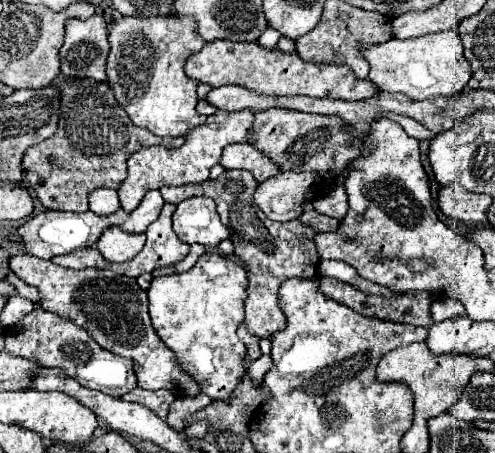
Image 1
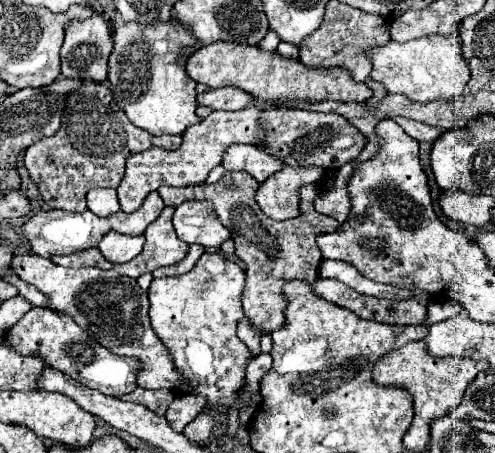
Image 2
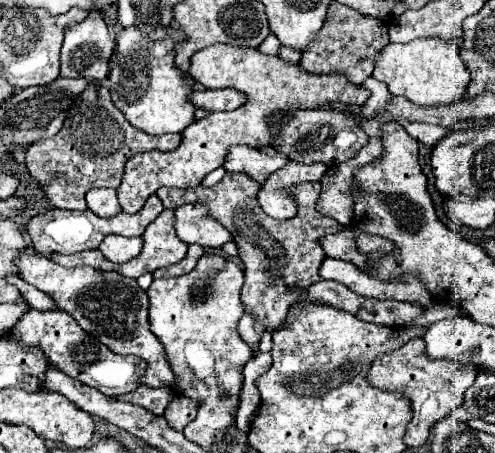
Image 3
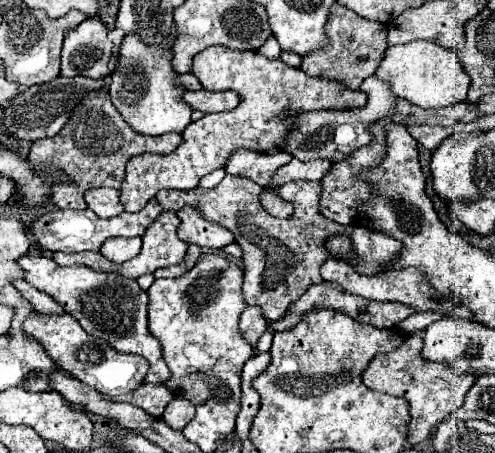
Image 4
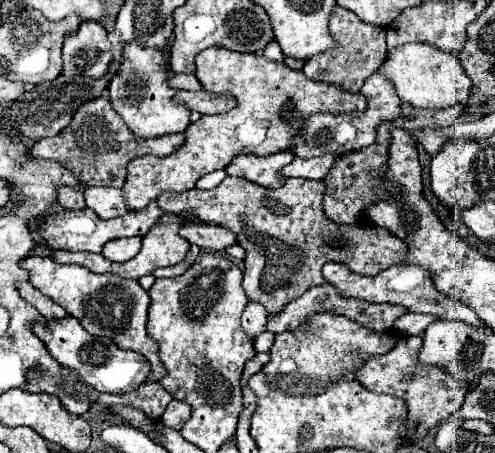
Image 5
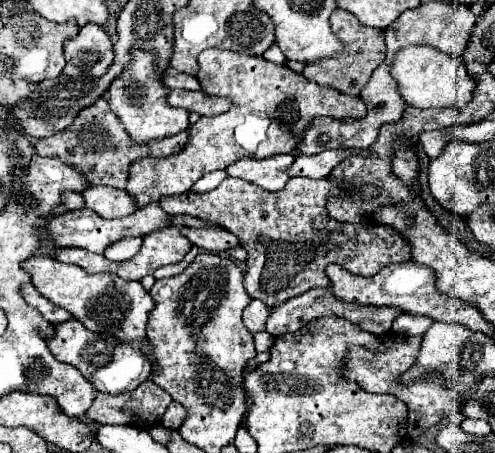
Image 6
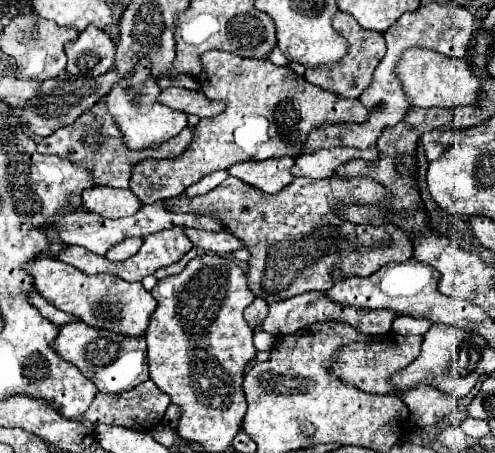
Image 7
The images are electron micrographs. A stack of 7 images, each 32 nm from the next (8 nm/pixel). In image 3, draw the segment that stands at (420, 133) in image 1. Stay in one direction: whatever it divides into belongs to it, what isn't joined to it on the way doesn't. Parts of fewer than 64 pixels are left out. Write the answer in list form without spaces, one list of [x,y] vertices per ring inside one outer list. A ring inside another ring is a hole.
[[[398,118],[398,124],[404,126],[404,130],[418,142],[422,144],[428,144],[428,146],[434,146],[444,134],[448,134],[446,128],[440,128],[440,126],[428,126],[428,124],[422,124],[422,122],[408,122],[408,120],[402,120]]]

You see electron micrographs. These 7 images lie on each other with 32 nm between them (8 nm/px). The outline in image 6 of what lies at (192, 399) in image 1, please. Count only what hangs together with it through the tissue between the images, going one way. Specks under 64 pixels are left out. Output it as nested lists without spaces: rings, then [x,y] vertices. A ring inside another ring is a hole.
[[[170,402],[170,406],[166,408],[166,414],[162,416],[162,426],[170,428],[170,430],[178,430],[182,426],[186,418],[186,408],[178,402]]]

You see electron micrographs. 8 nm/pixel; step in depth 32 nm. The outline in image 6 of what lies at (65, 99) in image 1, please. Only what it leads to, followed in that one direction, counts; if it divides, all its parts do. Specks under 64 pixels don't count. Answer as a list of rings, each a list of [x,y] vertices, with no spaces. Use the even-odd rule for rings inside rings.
[[[100,96],[94,104],[82,108],[76,116],[76,120],[56,132],[50,138],[42,138],[34,144],[36,154],[40,156],[50,156],[50,158],[60,158],[64,164],[76,168],[78,172],[84,174],[88,184],[102,184],[102,186],[114,186],[114,188],[124,189],[128,180],[128,166],[144,156],[156,156],[156,158],[166,158],[172,154],[178,154],[188,142],[188,132],[180,132],[176,136],[168,136],[162,140],[152,140],[146,144],[134,144],[128,132],[124,130],[122,122],[112,114],[108,100]],[[64,190],[64,192],[62,192],[62,202],[64,202],[64,206],[70,208],[70,210],[78,210],[78,208],[84,206],[82,194],[80,194],[80,192],[70,192],[70,190]]]

